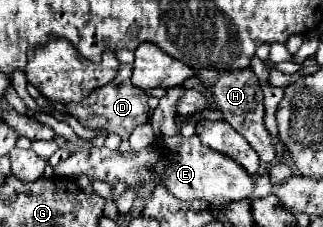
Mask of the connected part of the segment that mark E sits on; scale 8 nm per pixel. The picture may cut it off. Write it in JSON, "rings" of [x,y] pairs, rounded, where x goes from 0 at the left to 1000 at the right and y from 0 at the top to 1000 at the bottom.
{"rings":[[[594,595],[588,612],[570,612],[563,639],[533,665],[495,674],[495,648],[452,648],[440,665],[341,665],[334,648],[285,648],[279,674],[241,665],[223,674],[204,709],[180,718],[167,736],[173,780],[248,780],[272,771],[279,789],[322,789],[341,815],[353,815],[359,789],[390,797],[390,815],[415,815],[427,797],[464,797],[508,780],[508,815],[545,877],[632,877],[656,912],[675,912],[681,894],[712,885],[749,885],[768,877],[793,824],[786,771],[768,753],[749,753],[724,700],[706,683],[675,683],[675,665],[650,665],[650,648],[625,639],[613,595]]]}

